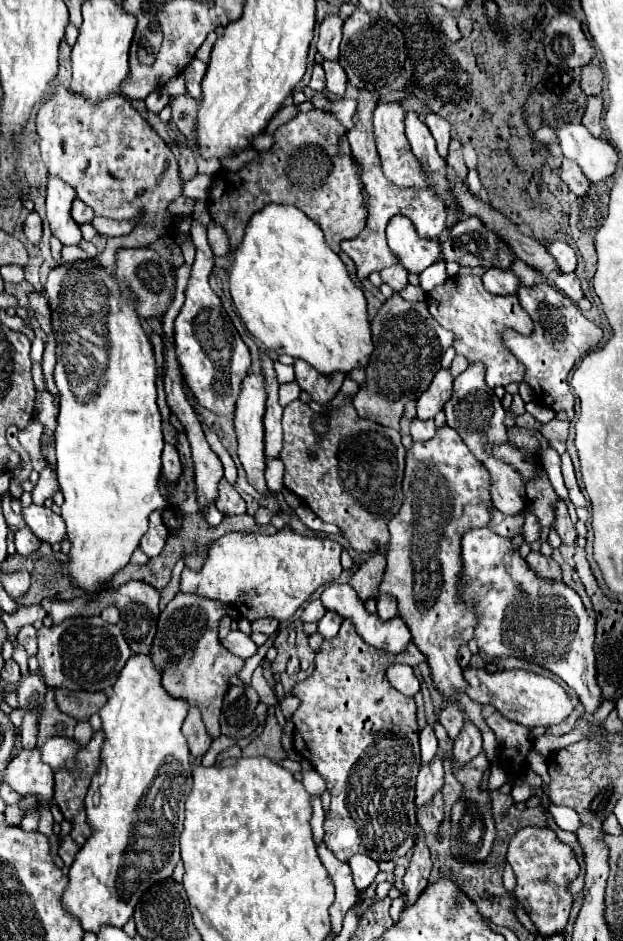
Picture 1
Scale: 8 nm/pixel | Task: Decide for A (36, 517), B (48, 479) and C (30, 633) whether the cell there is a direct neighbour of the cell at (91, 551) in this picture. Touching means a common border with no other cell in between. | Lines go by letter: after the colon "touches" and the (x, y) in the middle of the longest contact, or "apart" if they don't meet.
A: touches (64, 524)
B: touches (57, 480)
C: apart

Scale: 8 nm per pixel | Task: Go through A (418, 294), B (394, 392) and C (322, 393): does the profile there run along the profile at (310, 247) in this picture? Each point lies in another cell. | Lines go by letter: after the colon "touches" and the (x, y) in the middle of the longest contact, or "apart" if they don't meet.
A: apart
B: touches (371, 343)
C: touches (319, 371)

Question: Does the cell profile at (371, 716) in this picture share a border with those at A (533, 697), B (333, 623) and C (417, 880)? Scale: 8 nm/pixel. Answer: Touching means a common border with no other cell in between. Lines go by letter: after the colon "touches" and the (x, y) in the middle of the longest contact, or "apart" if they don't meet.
A: apart
B: touches (337, 633)
C: touches (413, 846)

